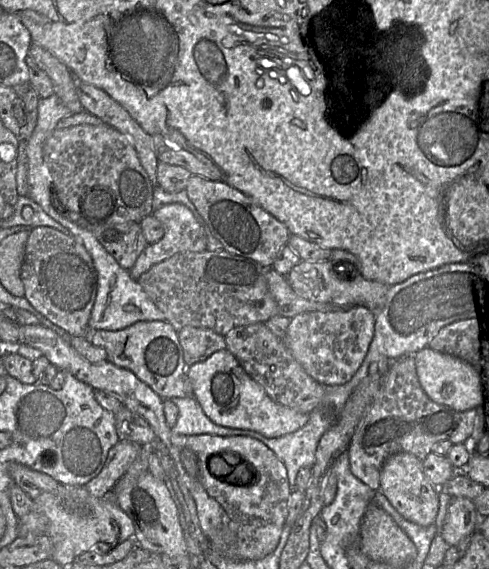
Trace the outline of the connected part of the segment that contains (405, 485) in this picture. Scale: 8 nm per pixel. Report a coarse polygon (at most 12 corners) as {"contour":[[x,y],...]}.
{"contour":[[409,453],[386,459],[378,491],[410,522],[428,527],[440,490]]}

